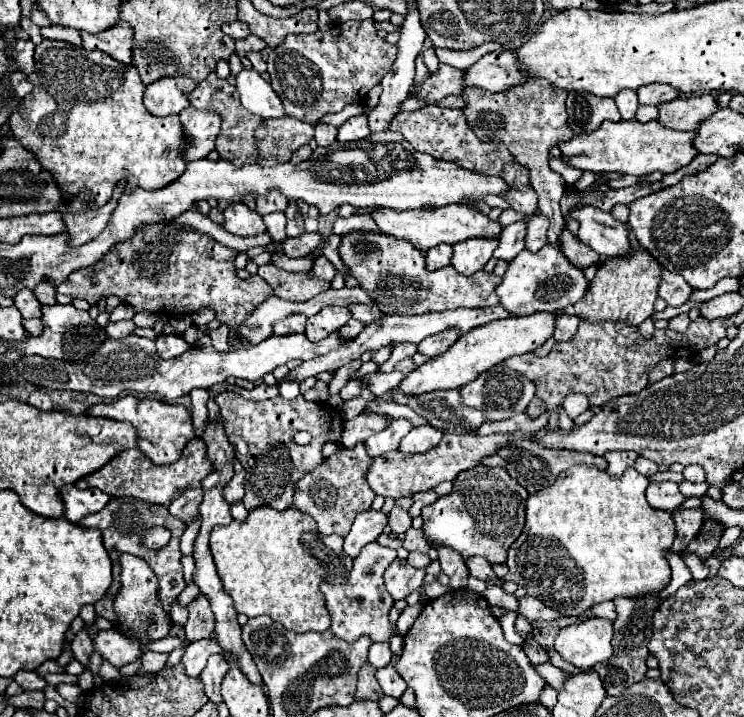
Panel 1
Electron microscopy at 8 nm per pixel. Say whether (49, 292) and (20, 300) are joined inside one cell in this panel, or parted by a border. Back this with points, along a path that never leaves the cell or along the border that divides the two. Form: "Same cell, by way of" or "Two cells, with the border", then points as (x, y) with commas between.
Two cells, with the border (33, 290), (33, 293), (35, 293), (35, 297), (37, 297), (37, 300), (44, 306)

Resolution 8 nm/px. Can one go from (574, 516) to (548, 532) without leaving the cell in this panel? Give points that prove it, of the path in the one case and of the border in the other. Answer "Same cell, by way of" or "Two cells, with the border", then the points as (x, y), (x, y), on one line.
Same cell, by way of (561, 529)

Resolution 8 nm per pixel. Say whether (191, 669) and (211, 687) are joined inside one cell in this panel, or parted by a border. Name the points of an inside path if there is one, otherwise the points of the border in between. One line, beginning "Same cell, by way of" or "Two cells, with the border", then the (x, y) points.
Two cells, with the border (200, 677), (211, 655), (223, 654), (225, 656), (225, 659), (231, 663)

